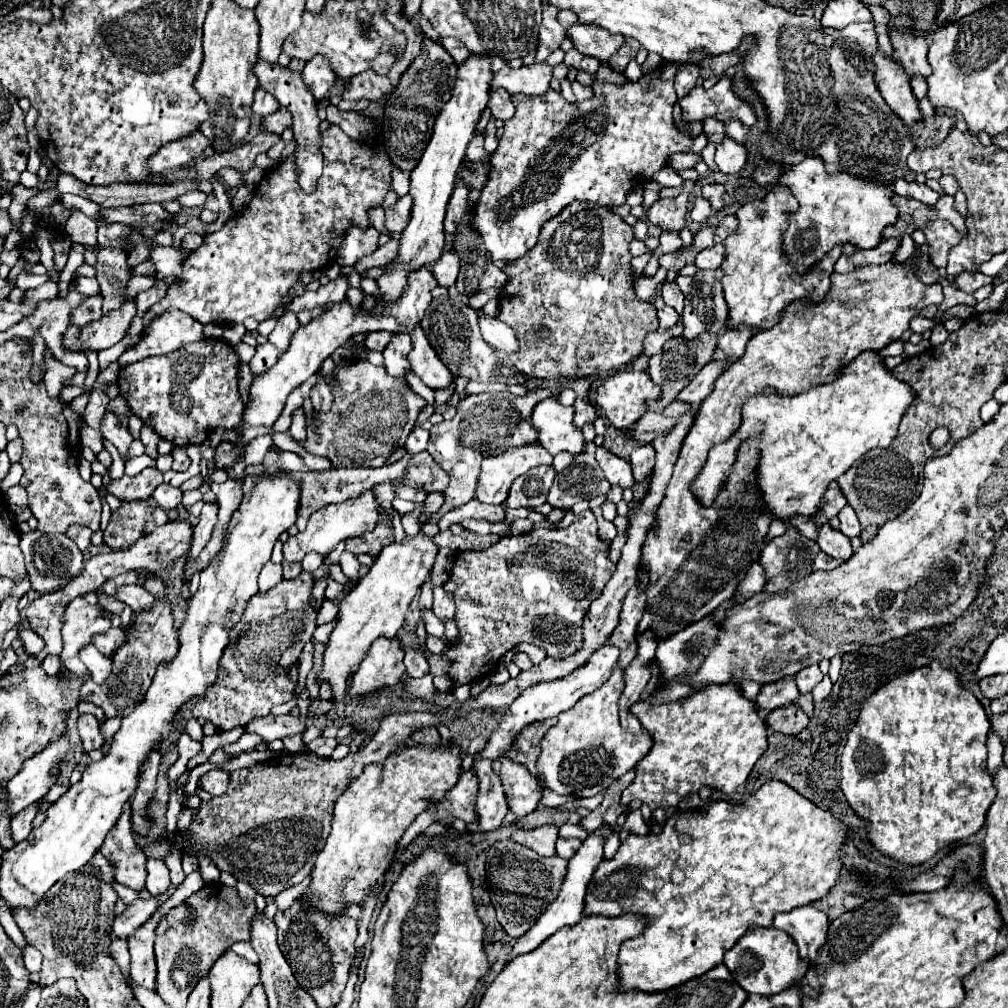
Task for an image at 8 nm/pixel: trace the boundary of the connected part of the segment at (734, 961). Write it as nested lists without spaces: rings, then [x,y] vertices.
[[[751,926],[739,938],[739,942],[725,952],[725,966],[729,968],[737,984],[749,994],[773,996],[787,990],[791,984],[799,982],[805,976],[809,962],[799,956],[797,944],[793,944],[793,938],[789,938],[789,934],[785,934],[783,930],[777,930],[773,926],[769,928]]]

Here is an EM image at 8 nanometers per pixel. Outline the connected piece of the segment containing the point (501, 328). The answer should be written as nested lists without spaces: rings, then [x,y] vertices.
[[[481,314],[479,316],[479,326],[481,326],[483,340],[491,348],[503,350],[507,354],[513,354],[513,350],[517,350],[517,338],[513,336],[513,330],[509,330],[509,326],[505,326],[501,320]]]

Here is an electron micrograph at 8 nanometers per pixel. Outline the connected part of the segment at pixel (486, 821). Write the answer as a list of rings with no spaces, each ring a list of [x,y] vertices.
[[[475,754],[475,766],[481,778],[479,794],[477,794],[477,814],[479,814],[479,830],[489,832],[501,826],[505,814],[509,812],[505,792],[501,788],[501,780],[491,768],[491,762],[485,762],[481,754]]]

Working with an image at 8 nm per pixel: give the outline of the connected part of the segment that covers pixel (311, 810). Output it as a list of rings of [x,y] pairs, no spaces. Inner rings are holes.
[[[447,710],[443,714],[433,714],[433,712],[391,714],[381,722],[377,734],[373,734],[373,738],[359,752],[347,754],[343,760],[317,758],[317,754],[313,752],[299,752],[299,754],[285,754],[275,760],[265,760],[255,766],[235,770],[229,774],[229,787],[223,796],[213,796],[209,802],[201,802],[199,814],[191,822],[191,834],[193,834],[191,846],[181,838],[179,832],[177,832],[177,842],[181,848],[191,848],[191,854],[199,848],[205,850],[219,870],[229,872],[237,880],[251,884],[263,896],[275,896],[285,888],[299,884],[305,876],[311,874],[317,854],[323,850],[331,830],[333,806],[341,796],[341,792],[349,786],[349,782],[361,774],[363,766],[387,758],[389,752],[393,752],[399,746],[399,742],[403,744],[411,738],[411,732],[415,728],[429,726],[429,724],[435,726],[447,720],[451,722],[455,714],[457,710]]]

